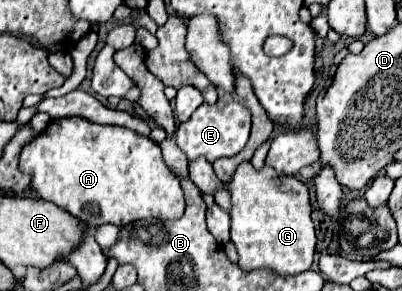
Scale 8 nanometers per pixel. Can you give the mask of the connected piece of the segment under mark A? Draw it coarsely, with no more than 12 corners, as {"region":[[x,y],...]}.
{"region":[[52,120],[20,152],[38,200],[92,230],[180,218],[146,136]]}

